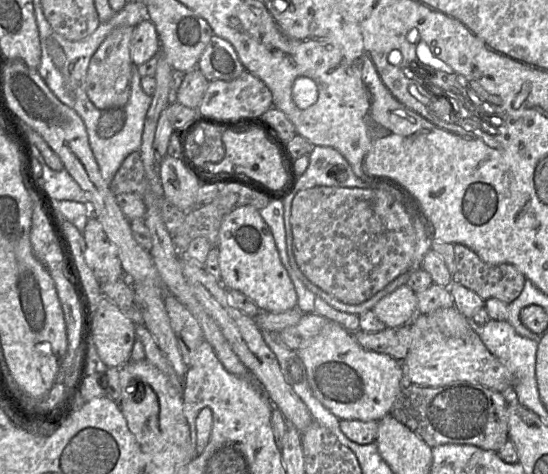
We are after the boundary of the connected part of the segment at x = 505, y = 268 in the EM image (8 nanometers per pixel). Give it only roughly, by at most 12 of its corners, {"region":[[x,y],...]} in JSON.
{"region":[[454,244],[452,283],[507,304],[526,278]]}

